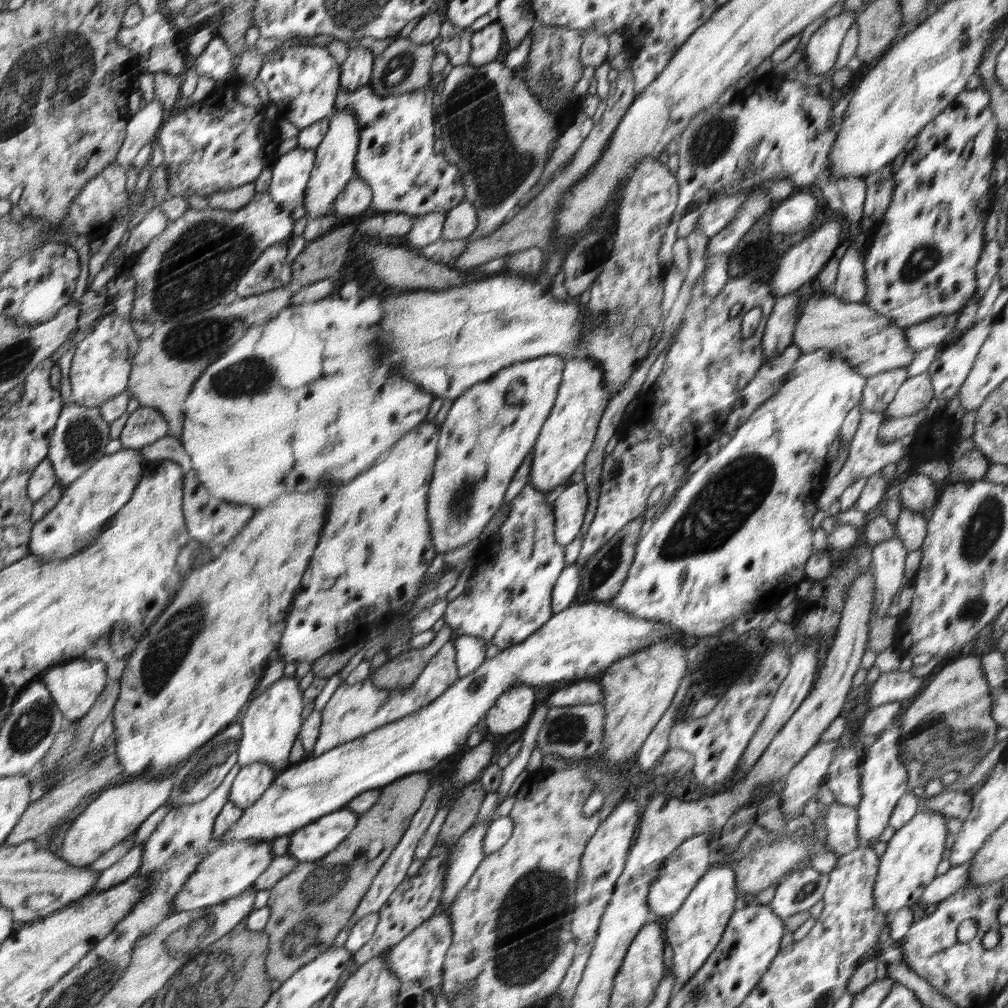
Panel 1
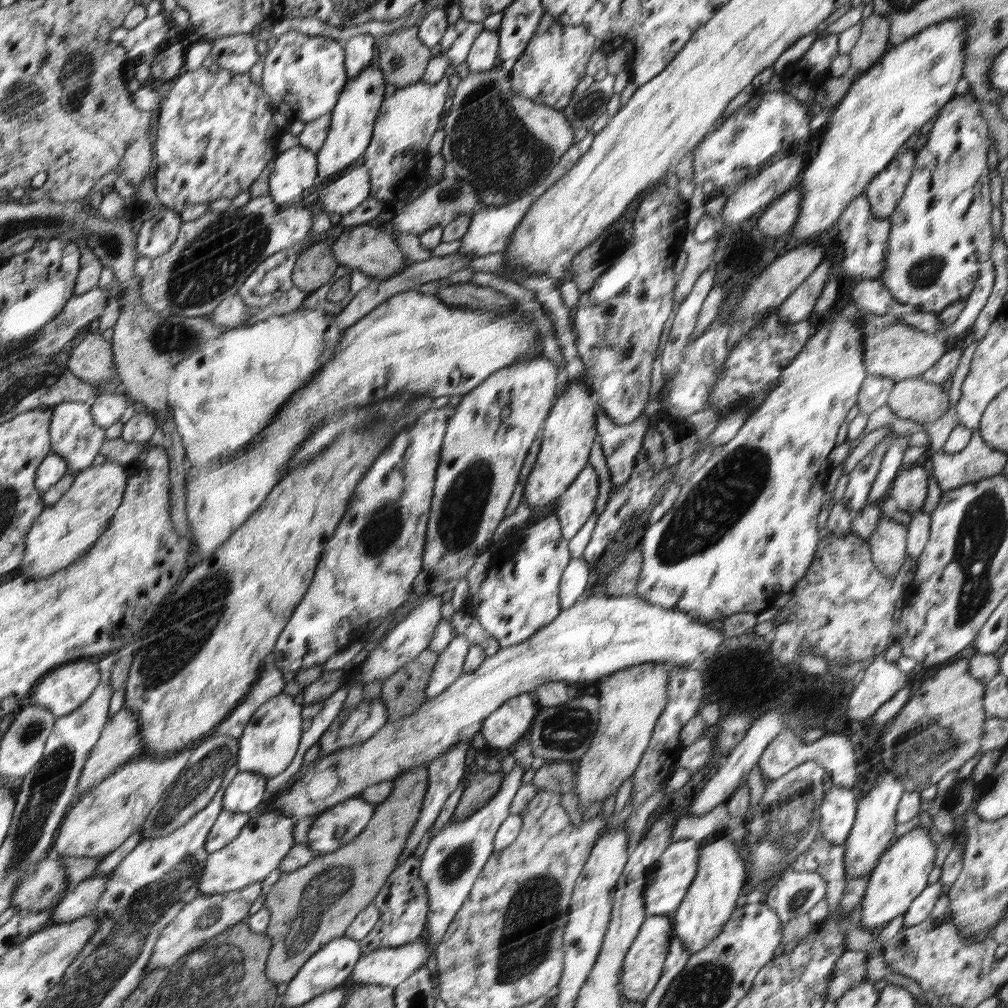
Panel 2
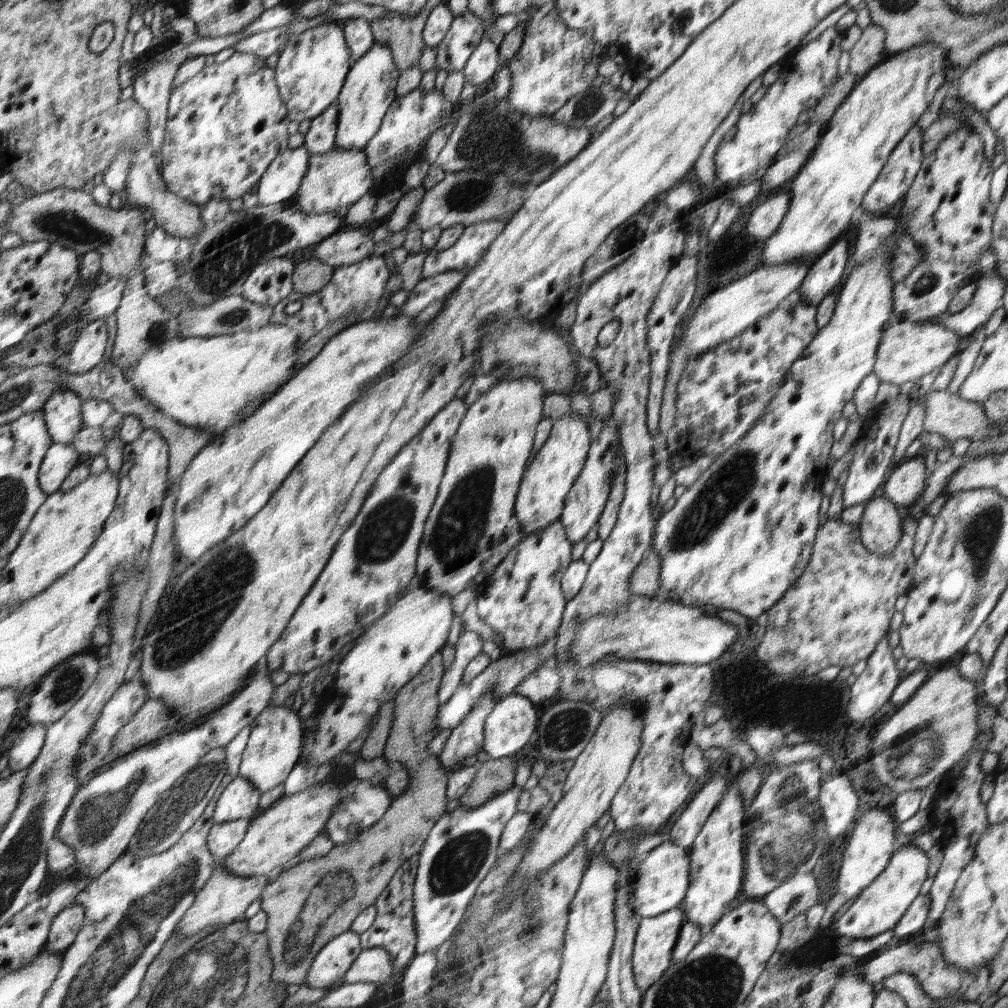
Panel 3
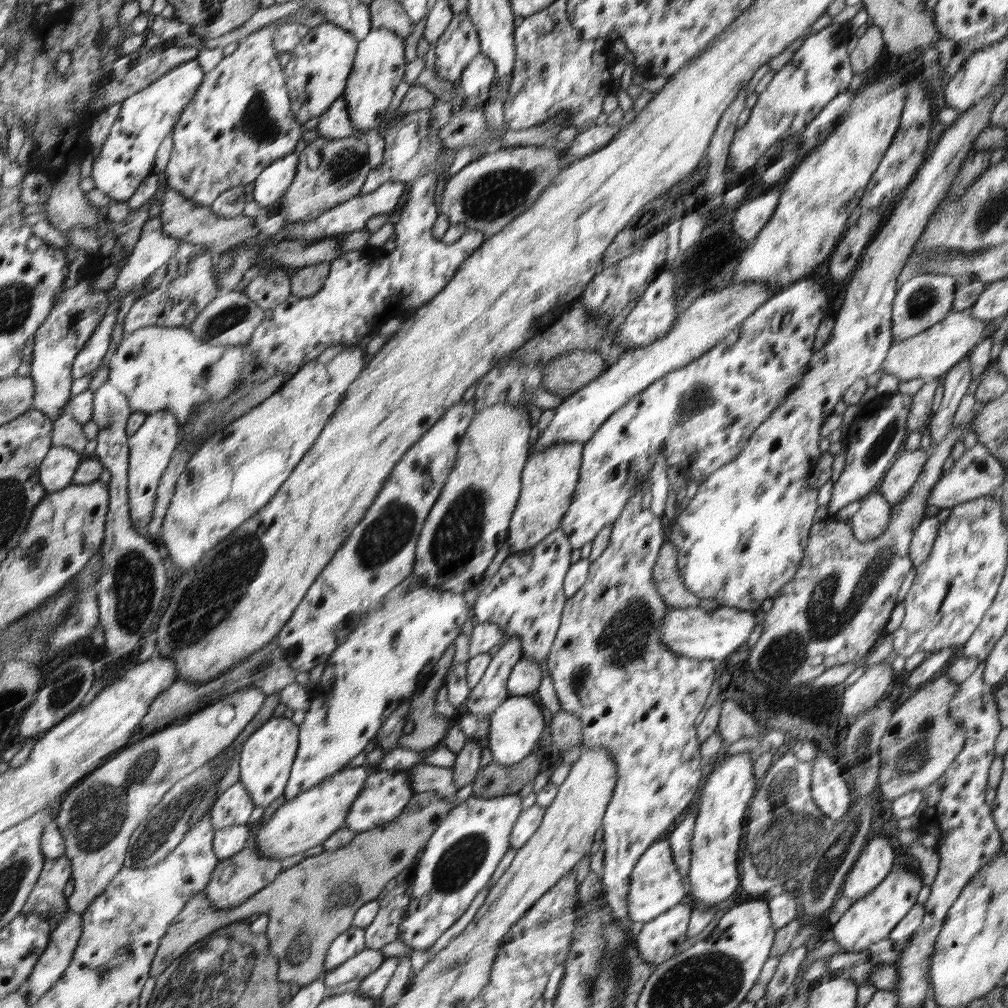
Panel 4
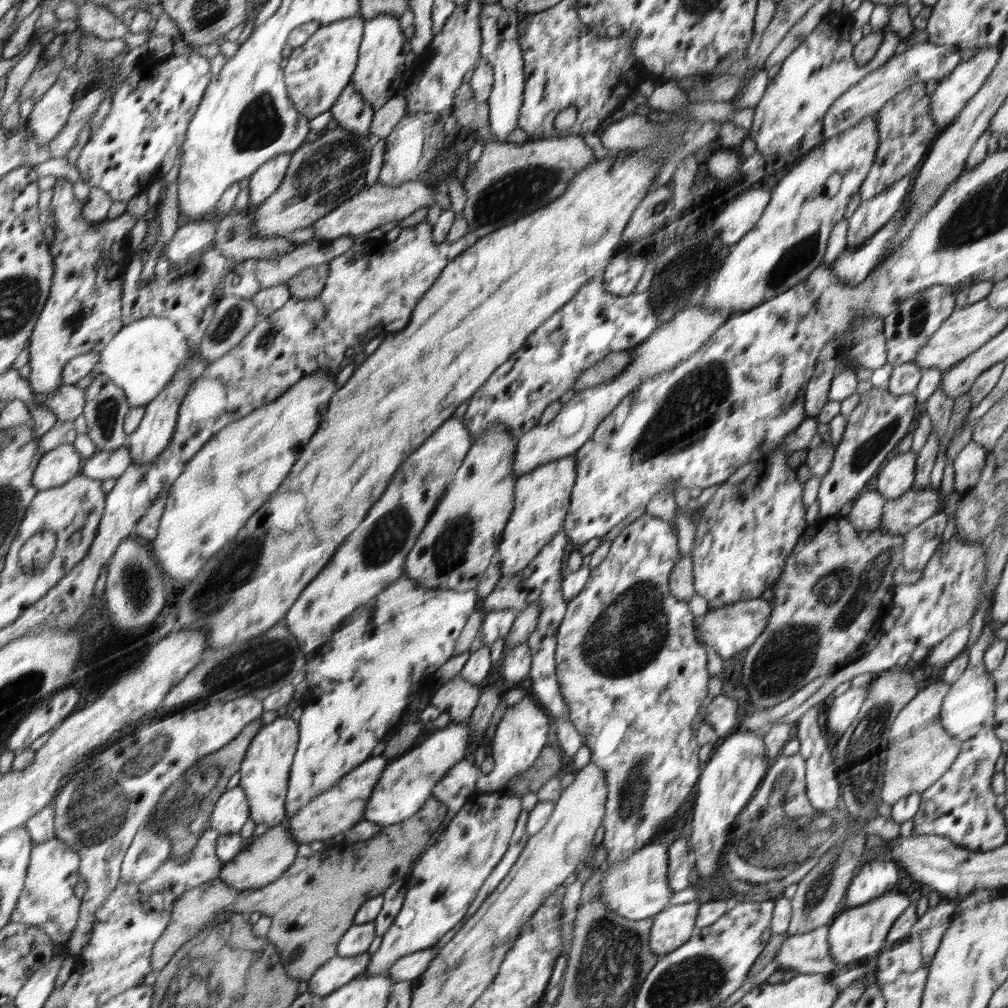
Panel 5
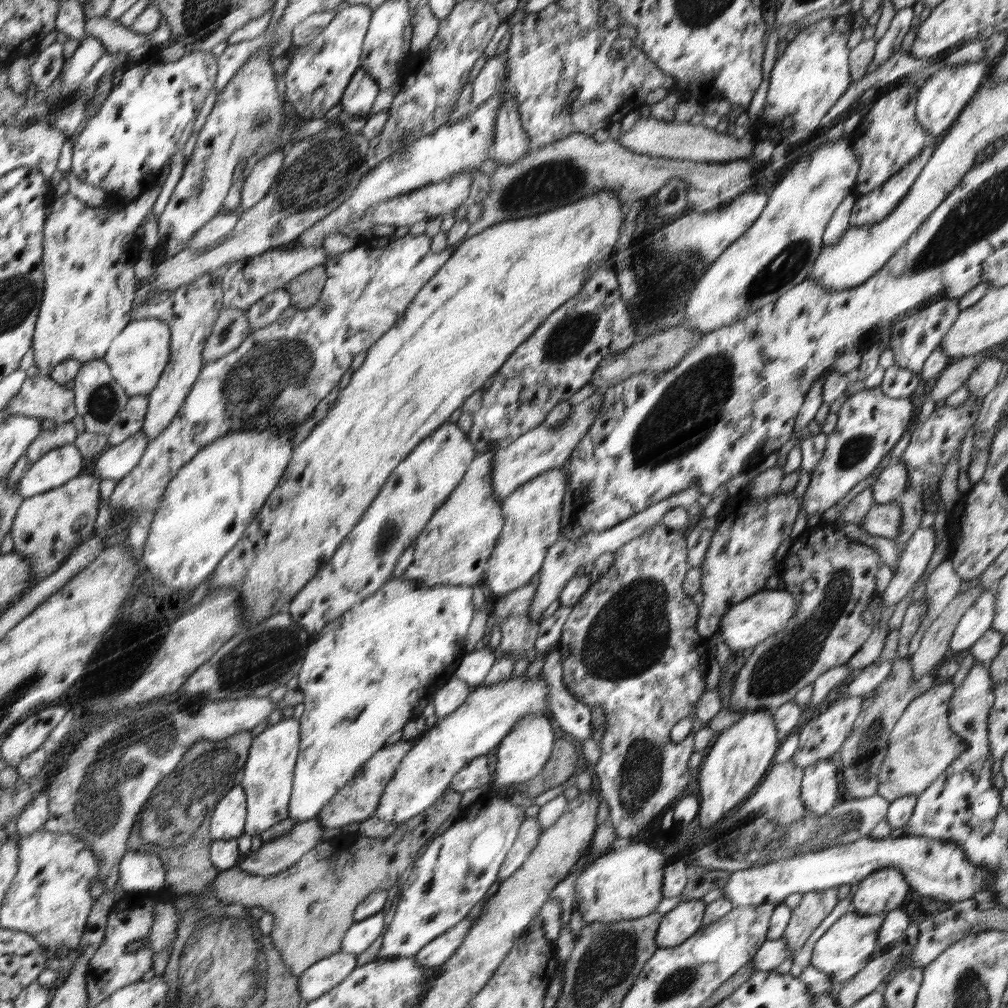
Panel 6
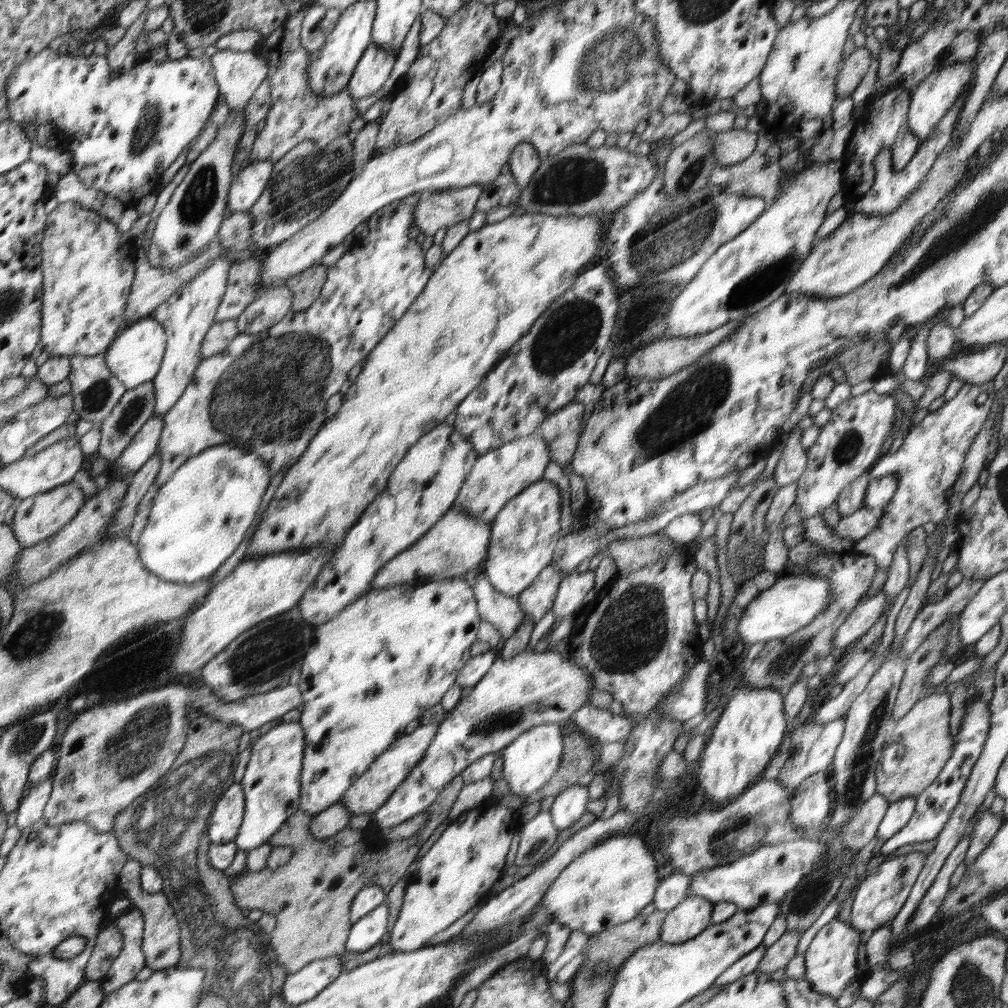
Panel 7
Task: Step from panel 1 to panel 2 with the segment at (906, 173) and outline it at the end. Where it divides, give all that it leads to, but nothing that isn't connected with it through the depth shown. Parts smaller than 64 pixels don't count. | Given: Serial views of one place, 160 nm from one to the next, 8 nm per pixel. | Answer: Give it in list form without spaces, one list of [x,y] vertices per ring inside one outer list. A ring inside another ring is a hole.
[[[956,95],[942,108],[940,115],[934,122],[932,129],[927,134],[926,144],[915,154],[915,165],[912,176],[904,189],[904,194],[900,202],[896,205],[891,214],[890,232],[888,237],[888,248],[885,254],[884,262],[881,266],[883,271],[879,274],[879,280],[890,291],[890,294],[900,303],[911,305],[915,312],[940,313],[944,308],[948,308],[952,303],[956,303],[961,298],[968,298],[968,295],[975,287],[979,277],[981,264],[990,259],[990,253],[993,243],[993,232],[991,225],[991,212],[994,210],[992,201],[990,201],[990,177],[987,163],[988,148],[990,148],[991,138],[988,135],[989,126],[987,120],[984,120],[978,108],[978,101],[974,96]]]

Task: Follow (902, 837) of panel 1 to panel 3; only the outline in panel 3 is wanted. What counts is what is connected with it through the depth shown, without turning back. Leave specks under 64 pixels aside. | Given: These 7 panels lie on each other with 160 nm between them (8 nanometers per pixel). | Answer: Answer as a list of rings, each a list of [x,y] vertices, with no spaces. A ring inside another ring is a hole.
[[[909,844],[901,846],[900,850],[896,850],[890,858],[884,872],[864,888],[840,919],[834,921],[830,931],[836,936],[866,940],[893,930],[906,909],[920,894],[924,880],[929,877],[928,864],[929,860],[922,850]]]

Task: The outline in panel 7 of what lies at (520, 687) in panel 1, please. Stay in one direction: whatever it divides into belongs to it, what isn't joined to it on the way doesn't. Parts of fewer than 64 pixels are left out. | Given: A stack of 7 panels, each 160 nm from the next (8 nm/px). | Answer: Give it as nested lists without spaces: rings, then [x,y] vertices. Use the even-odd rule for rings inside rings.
[[[548,723],[529,728],[500,754],[503,760],[502,774],[514,795],[525,798],[538,792],[559,768],[562,762],[564,745],[558,723]]]

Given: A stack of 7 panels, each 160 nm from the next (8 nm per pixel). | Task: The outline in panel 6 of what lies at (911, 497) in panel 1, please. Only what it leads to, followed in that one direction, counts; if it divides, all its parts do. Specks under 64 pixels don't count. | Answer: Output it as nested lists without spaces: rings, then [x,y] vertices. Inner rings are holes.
[[[902,461],[888,465],[871,487],[875,504],[886,504],[896,500],[908,485],[906,467]]]

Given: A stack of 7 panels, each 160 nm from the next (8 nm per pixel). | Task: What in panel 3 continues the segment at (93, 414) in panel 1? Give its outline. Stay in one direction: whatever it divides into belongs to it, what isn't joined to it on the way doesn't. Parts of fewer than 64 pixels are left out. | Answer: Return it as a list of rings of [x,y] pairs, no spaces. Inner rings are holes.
[[[71,390],[53,392],[41,408],[46,416],[47,428],[54,443],[69,445],[83,426],[82,399]]]

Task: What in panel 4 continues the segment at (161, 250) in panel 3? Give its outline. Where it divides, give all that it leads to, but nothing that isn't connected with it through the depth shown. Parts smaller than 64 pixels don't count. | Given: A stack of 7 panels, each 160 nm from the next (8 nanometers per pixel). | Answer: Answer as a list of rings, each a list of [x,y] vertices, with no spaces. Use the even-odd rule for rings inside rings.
[[[182,243],[175,255],[167,262],[167,276],[160,286],[148,294],[136,298],[132,308],[124,318],[124,333],[132,333],[148,326],[190,328],[198,314],[213,301],[218,294],[215,272],[208,248],[200,244]]]

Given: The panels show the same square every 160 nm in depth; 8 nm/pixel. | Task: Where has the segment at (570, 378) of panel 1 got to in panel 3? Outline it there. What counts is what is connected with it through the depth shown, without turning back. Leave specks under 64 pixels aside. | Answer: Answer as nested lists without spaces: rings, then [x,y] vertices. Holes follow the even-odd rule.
[[[569,410],[552,425],[542,449],[534,453],[531,466],[527,468],[520,484],[520,500],[516,500],[516,518],[521,524],[524,537],[545,531],[558,521],[563,512],[566,495],[578,474],[586,466],[588,456],[588,426]]]

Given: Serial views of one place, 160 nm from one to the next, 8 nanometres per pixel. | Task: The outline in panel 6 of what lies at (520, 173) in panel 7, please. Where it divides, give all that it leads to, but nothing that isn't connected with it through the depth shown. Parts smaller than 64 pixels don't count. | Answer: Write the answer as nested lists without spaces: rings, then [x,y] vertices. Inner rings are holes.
[[[504,99],[495,114],[495,135],[490,150],[490,157],[498,163],[517,163],[530,150],[529,136],[521,125],[521,118],[512,99]]]

